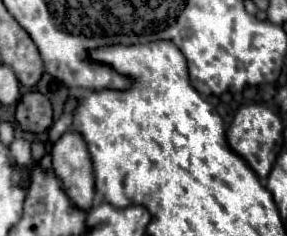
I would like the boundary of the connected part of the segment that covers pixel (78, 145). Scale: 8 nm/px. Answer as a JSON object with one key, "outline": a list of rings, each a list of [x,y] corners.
{"outline":[[[68,131],[52,145],[52,171],[62,183],[64,193],[80,211],[92,207],[94,201],[94,173],[90,153],[84,139]]]}

